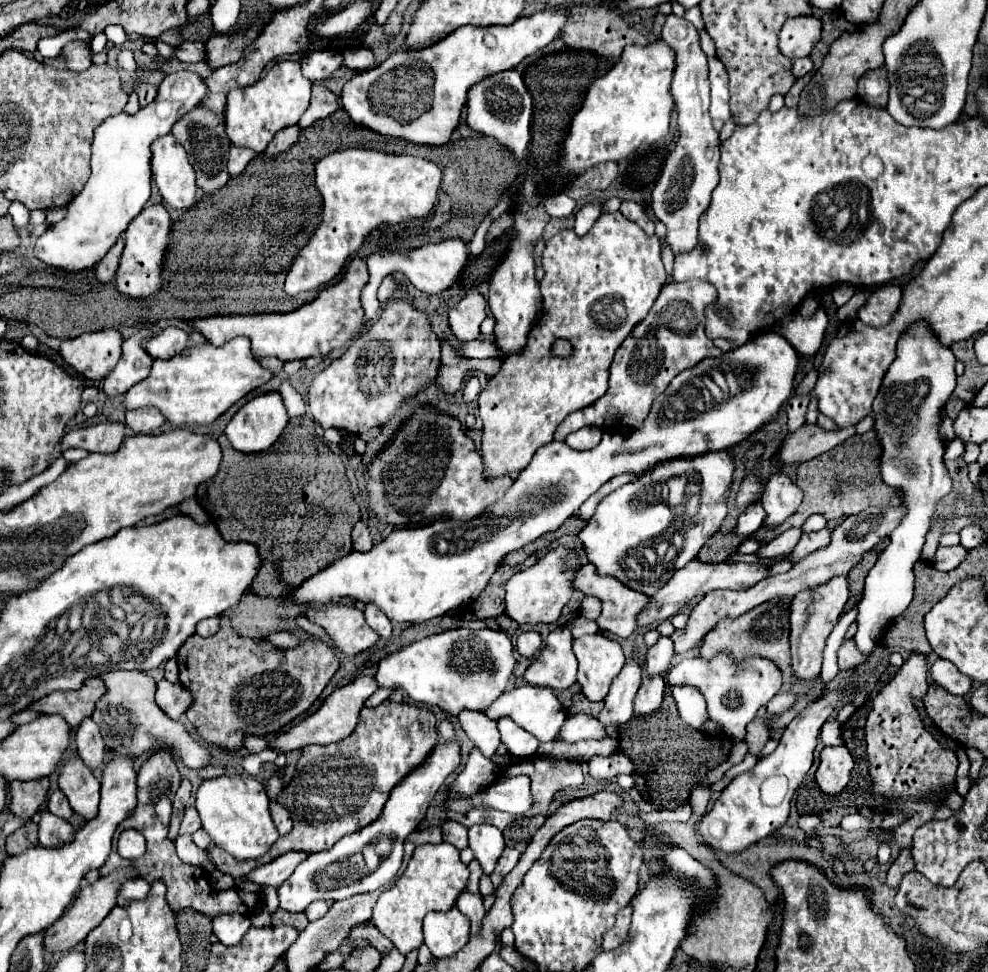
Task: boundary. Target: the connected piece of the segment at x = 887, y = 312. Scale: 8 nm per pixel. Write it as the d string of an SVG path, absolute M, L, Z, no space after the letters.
M886 284L876 288L866 300L866 304L858 310L858 318L870 326L882 326L890 322L890 318L894 316L894 310L898 308L900 296L902 296L902 290L896 284Z

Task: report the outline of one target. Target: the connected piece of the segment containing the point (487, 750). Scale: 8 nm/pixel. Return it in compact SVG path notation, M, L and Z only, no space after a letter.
M462 710L458 714L458 720L460 720L460 726L464 728L464 732L468 734L468 738L480 748L480 752L486 758L492 758L500 744L496 720L490 720L486 716L482 716L480 712L472 712L472 710Z

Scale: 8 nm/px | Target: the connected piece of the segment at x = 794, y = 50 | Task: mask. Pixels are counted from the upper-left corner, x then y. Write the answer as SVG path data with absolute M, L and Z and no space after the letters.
M798 16L786 20L780 30L780 52L790 60L808 56L820 40L820 28L822 22L814 16Z

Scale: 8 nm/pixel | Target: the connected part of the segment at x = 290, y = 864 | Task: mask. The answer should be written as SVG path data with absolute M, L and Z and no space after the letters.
M286 852L284 856L280 856L278 860L272 860L270 864L264 864L264 866L258 866L254 868L250 874L246 874L244 878L248 882L254 882L258 886L272 886L272 888L278 888L282 886L282 882L294 872L294 868L304 860L308 858L308 854L302 854L302 852Z

